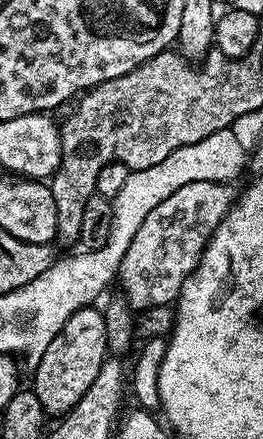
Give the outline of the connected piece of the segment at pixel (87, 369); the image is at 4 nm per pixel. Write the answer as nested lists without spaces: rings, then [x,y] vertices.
[[[96,307],[74,311],[74,315],[66,319],[62,331],[50,339],[46,351],[39,353],[36,378],[30,382],[30,388],[38,395],[45,414],[63,415],[70,412],[74,403],[86,395],[90,383],[94,383],[98,371],[102,371],[109,357],[103,312]]]

